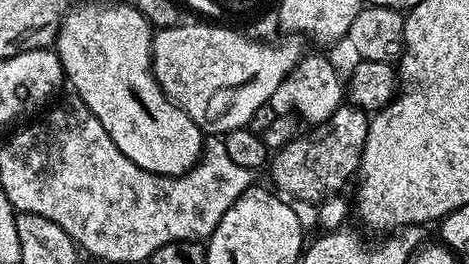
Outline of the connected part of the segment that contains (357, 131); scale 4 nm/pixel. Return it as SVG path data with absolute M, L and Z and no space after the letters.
M344 102L330 114L330 118L326 118L326 122L309 127L305 136L304 133L297 135L286 146L275 149L270 160L275 191L293 201L323 202L337 195L343 189L340 187L359 173L369 119L369 113Z

